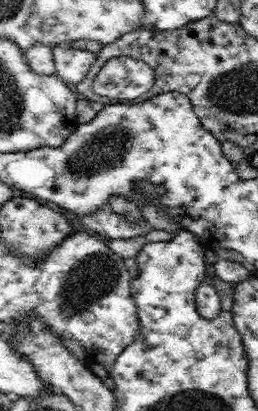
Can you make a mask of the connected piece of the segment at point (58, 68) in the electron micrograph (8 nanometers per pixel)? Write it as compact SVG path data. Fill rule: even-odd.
M60 43L53 47L55 75L64 82L77 85L88 74L96 58L96 53L84 48L73 48L70 44Z

